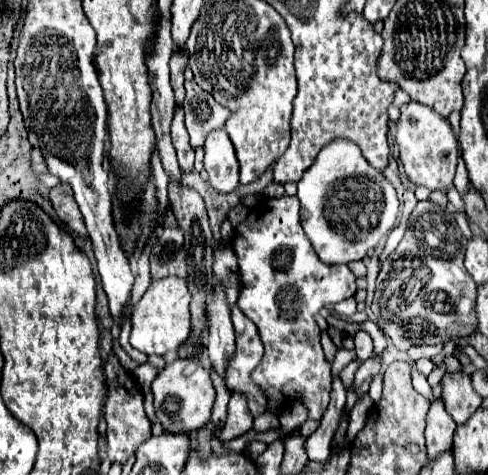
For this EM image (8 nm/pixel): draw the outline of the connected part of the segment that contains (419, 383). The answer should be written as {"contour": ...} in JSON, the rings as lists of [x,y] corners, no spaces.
{"contour":[[[414,367],[412,369],[412,383],[414,383],[414,389],[420,393],[420,395],[424,395],[426,399],[430,399],[430,401],[434,401],[434,397],[432,397],[432,387],[428,385],[428,381],[426,381],[426,377]]]}

